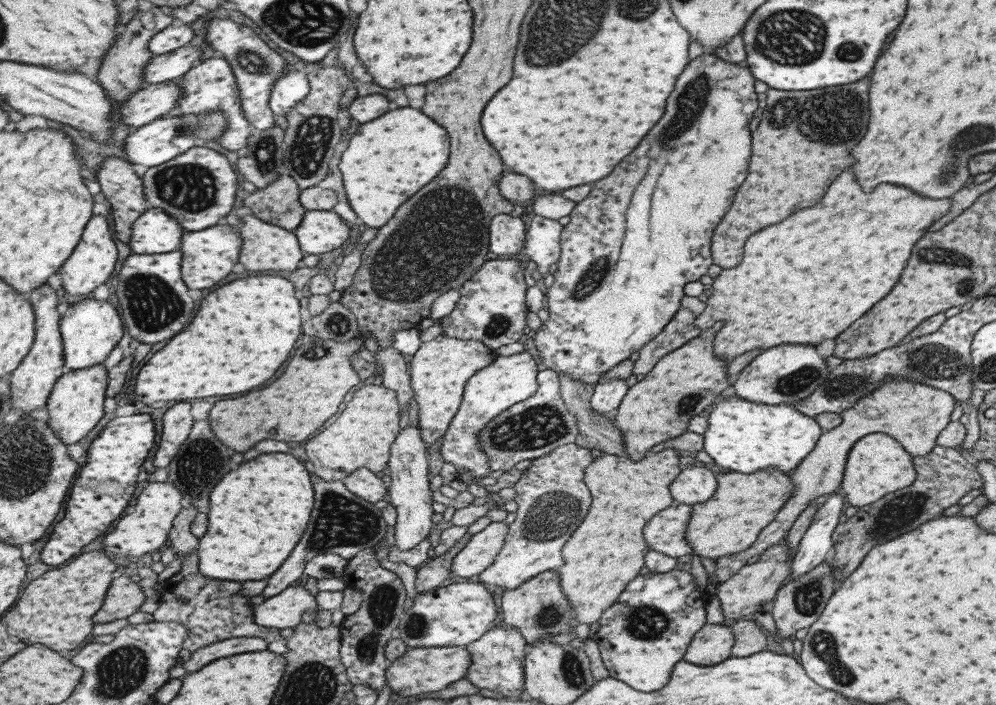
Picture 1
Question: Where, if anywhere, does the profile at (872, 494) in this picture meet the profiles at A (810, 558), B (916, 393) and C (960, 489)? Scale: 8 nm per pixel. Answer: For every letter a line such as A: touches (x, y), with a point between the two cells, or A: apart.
A: touches (843, 494)
B: touches (867, 434)
C: touches (897, 488)

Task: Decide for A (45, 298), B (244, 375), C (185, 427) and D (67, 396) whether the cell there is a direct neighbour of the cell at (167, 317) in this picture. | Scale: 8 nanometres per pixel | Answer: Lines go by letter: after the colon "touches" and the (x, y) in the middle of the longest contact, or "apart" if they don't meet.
A: apart
B: touches (183, 329)
C: apart
D: apart

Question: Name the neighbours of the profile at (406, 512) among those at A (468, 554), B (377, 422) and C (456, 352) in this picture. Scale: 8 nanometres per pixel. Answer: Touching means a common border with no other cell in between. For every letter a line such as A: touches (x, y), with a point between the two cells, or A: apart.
A: apart
B: touches (390, 447)
C: touches (421, 439)

